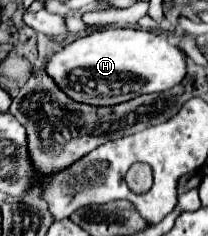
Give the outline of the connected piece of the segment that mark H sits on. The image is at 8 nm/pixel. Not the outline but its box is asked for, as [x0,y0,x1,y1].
[45,28,185,106]

